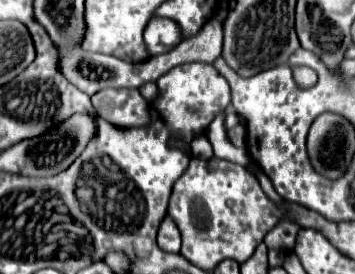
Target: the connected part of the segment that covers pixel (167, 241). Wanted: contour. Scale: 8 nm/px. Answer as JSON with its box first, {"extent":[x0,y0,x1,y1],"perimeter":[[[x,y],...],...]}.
{"extent":[158,217,180,253],"perimeter":[[[164,217],[160,229],[158,229],[158,247],[170,253],[178,253],[180,251],[180,231],[174,223],[172,217]]]}

